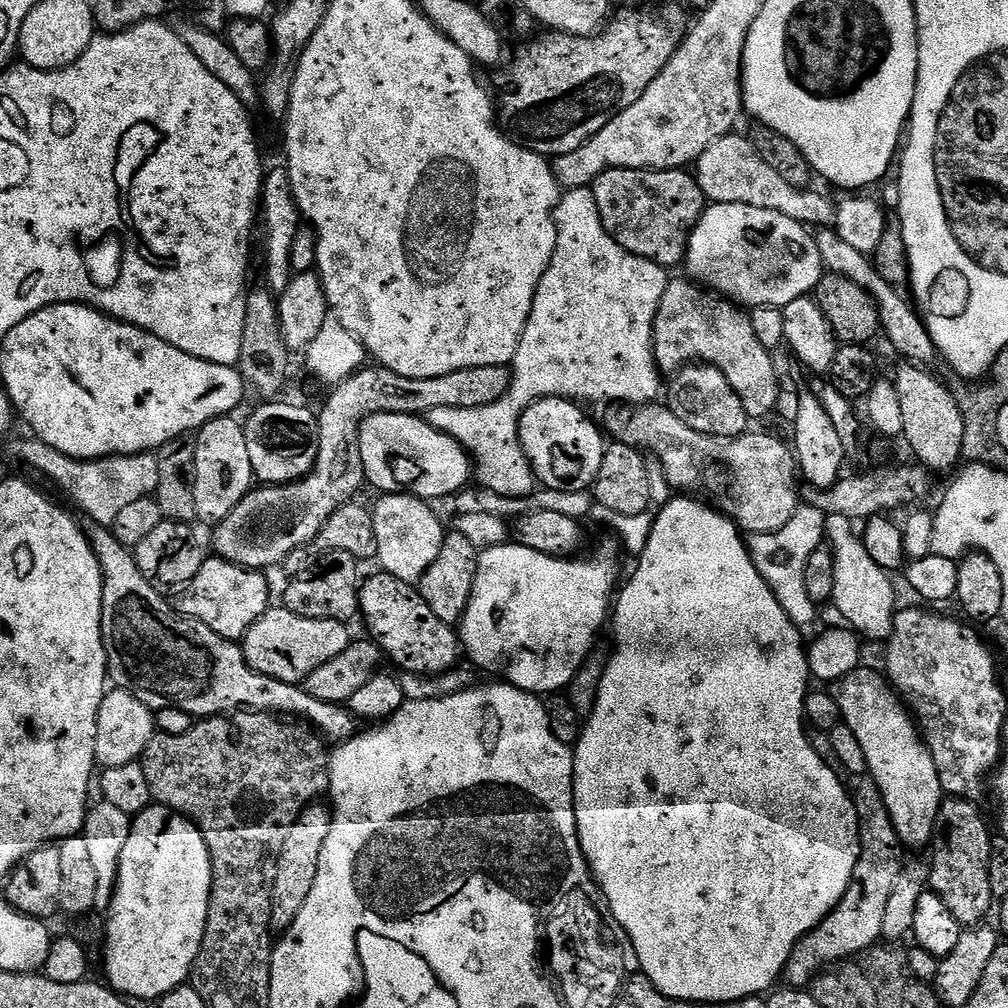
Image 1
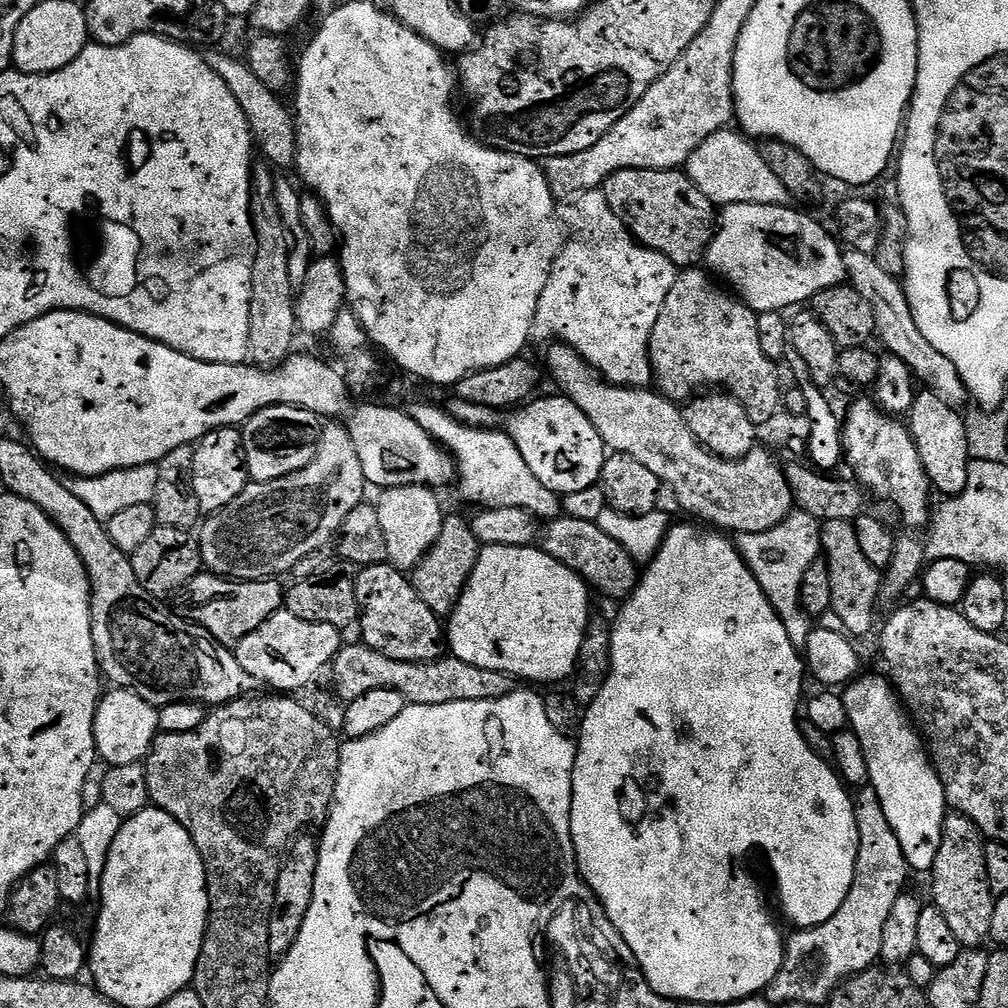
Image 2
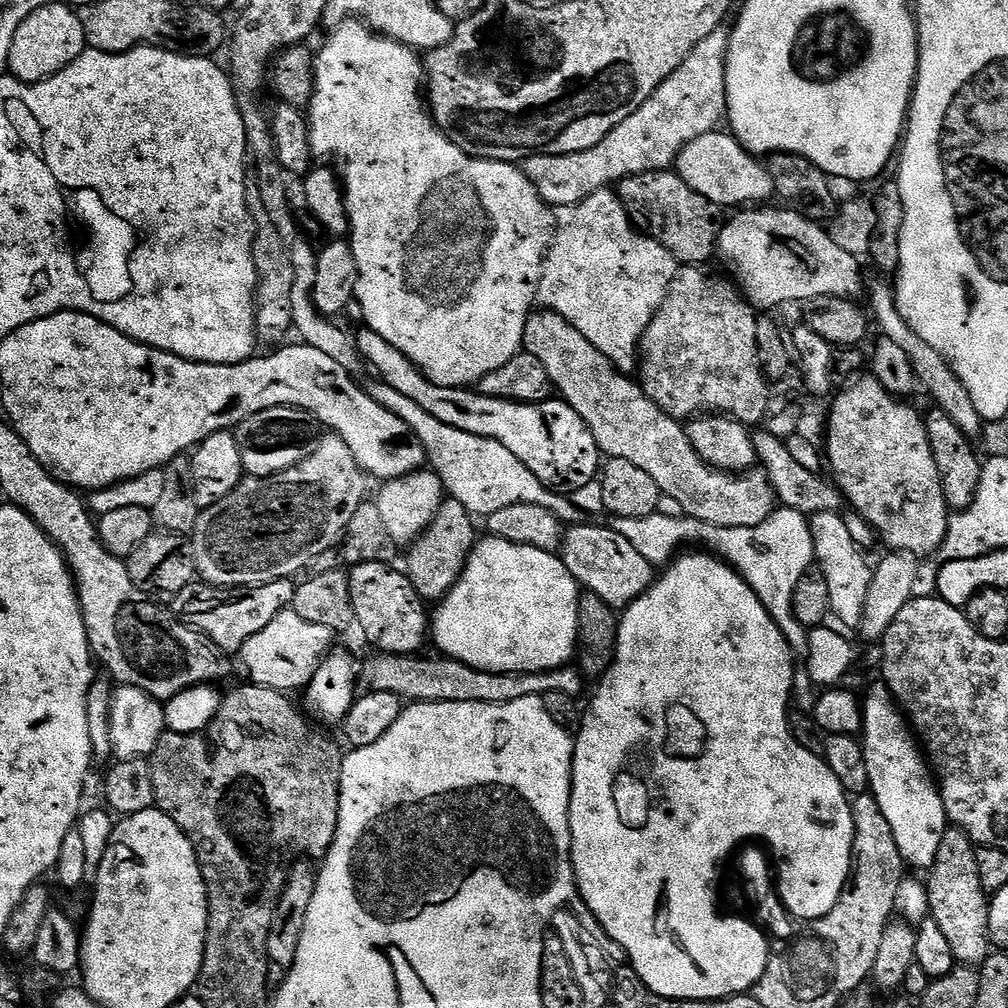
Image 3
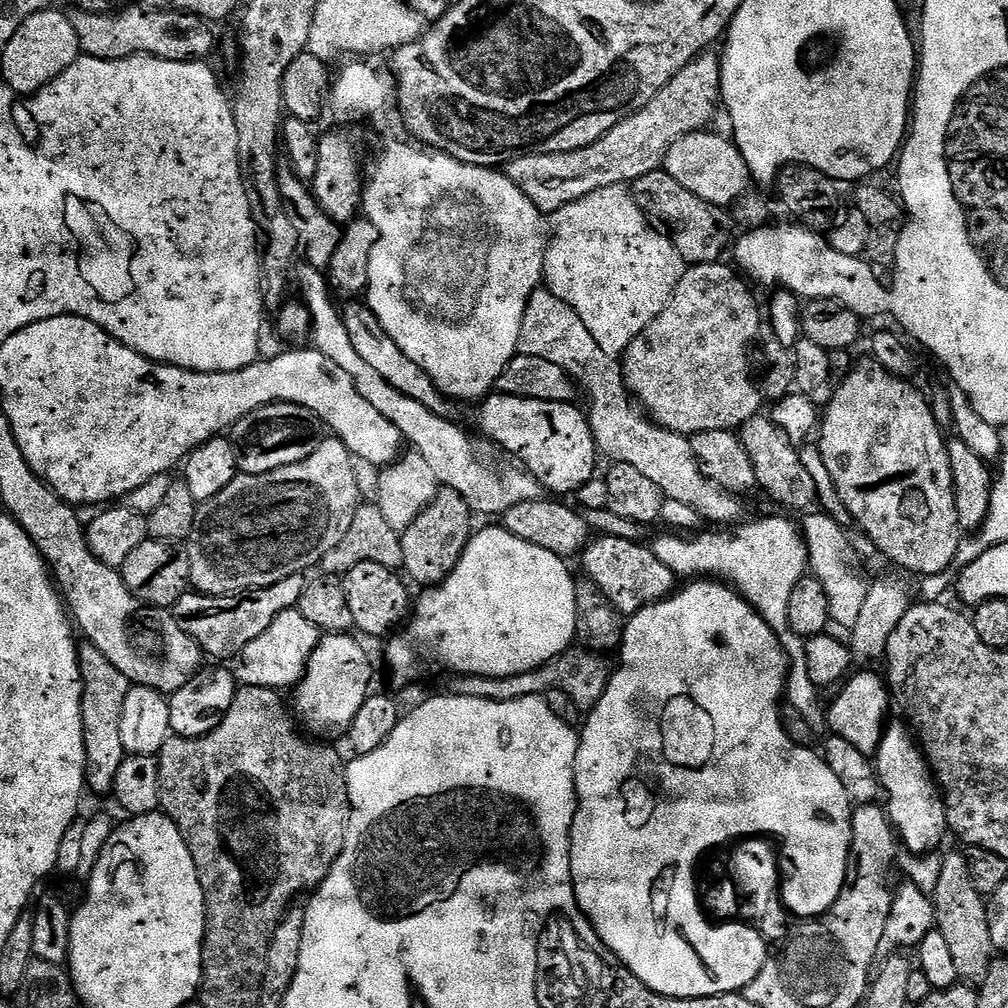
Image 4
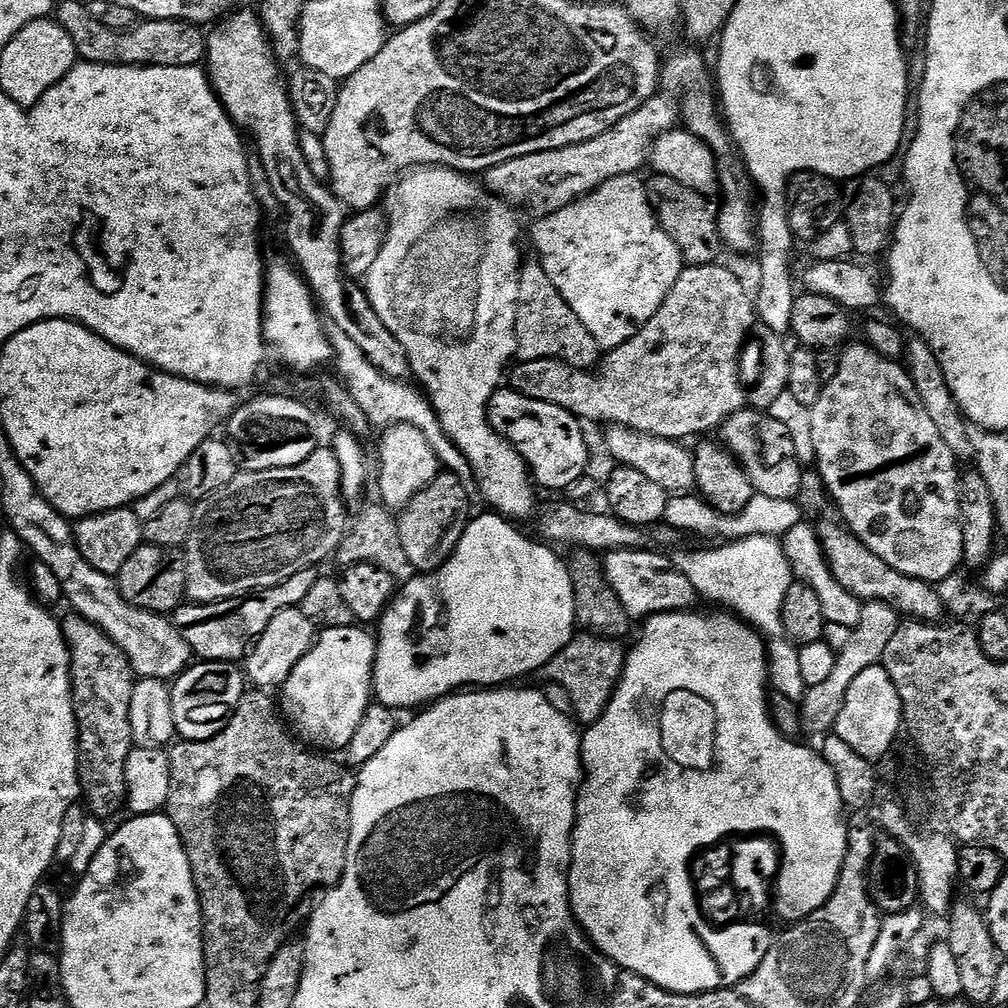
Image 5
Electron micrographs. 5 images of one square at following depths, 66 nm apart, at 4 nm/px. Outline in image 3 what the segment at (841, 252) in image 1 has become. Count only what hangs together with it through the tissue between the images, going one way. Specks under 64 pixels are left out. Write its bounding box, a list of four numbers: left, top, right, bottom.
[866,280,984,439]

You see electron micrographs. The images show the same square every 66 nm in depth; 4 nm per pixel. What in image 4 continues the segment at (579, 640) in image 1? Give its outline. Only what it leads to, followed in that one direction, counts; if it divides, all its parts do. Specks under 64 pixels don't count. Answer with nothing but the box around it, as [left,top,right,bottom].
[387,526,576,680]

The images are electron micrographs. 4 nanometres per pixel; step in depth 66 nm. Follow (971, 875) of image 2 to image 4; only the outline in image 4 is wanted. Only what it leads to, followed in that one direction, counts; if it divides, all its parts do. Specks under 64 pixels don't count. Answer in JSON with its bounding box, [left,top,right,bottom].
[930,851,994,982]

